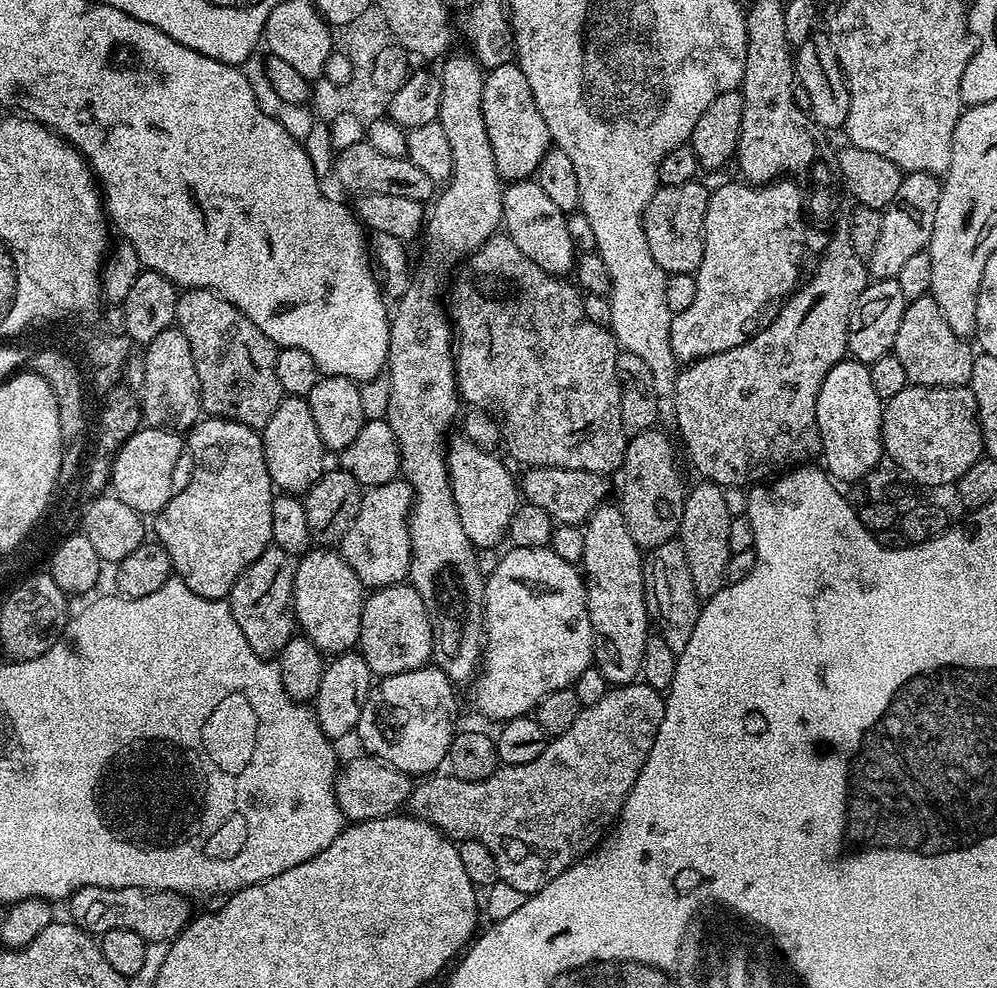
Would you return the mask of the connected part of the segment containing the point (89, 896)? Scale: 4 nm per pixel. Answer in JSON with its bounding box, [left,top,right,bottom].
[67,886,189,945]

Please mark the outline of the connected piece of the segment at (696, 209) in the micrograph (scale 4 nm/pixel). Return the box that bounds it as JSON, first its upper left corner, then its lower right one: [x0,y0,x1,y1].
[644,180,710,274]

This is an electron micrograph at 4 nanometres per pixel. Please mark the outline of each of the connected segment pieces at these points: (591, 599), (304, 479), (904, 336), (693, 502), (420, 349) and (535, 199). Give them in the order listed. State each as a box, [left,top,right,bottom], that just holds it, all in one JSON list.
[[582,502,650,685],[262,395,326,494],[892,294,976,388],[678,482,733,598],[386,268,486,685],[502,179,578,278]]

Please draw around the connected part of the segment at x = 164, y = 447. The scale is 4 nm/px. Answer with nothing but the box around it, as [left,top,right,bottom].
[111,427,185,514]

